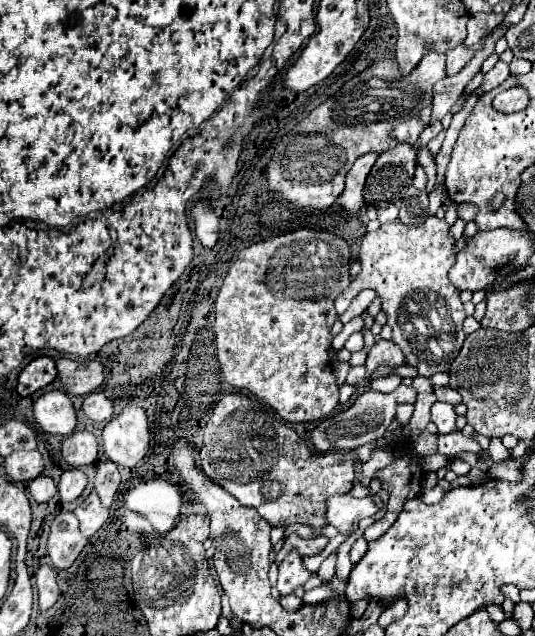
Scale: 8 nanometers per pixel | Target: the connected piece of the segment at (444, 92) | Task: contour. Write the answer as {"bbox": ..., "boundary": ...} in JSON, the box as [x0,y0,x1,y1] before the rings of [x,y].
{"bbox":[432,27,506,121],"boundary":[[[496,27],[492,35],[488,35],[484,47],[474,53],[474,59],[468,61],[468,65],[454,77],[444,77],[434,85],[434,103],[432,103],[432,121],[444,119],[444,115],[456,105],[458,97],[462,95],[464,87],[470,83],[470,79],[480,71],[482,63],[494,53],[494,45],[500,37],[504,37],[506,27]]]}

